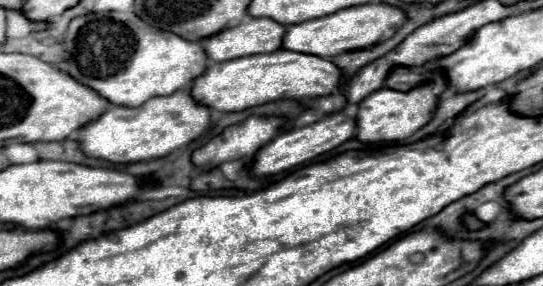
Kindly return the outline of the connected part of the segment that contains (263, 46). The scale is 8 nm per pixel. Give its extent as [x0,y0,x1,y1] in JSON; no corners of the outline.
[201,16,287,62]

